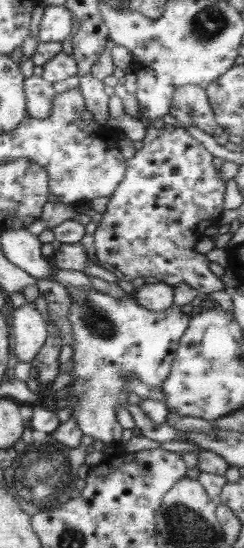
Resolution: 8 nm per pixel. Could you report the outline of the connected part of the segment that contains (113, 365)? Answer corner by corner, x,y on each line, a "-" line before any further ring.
69,286
69,293
73,298
73,307
69,318
73,324
75,345
71,375
75,383
69,389
71,402
65,403
62,412
77,418
79,427
83,430
88,440
97,440
109,447
120,447
125,428
119,422
119,410
129,406
131,379
138,378
149,388
160,388
168,380
173,364
177,360
181,340
190,326
192,318
181,311
180,306
173,306
163,311
153,311
141,305
140,298
135,291
120,300
112,294
100,292
97,288
77,288

